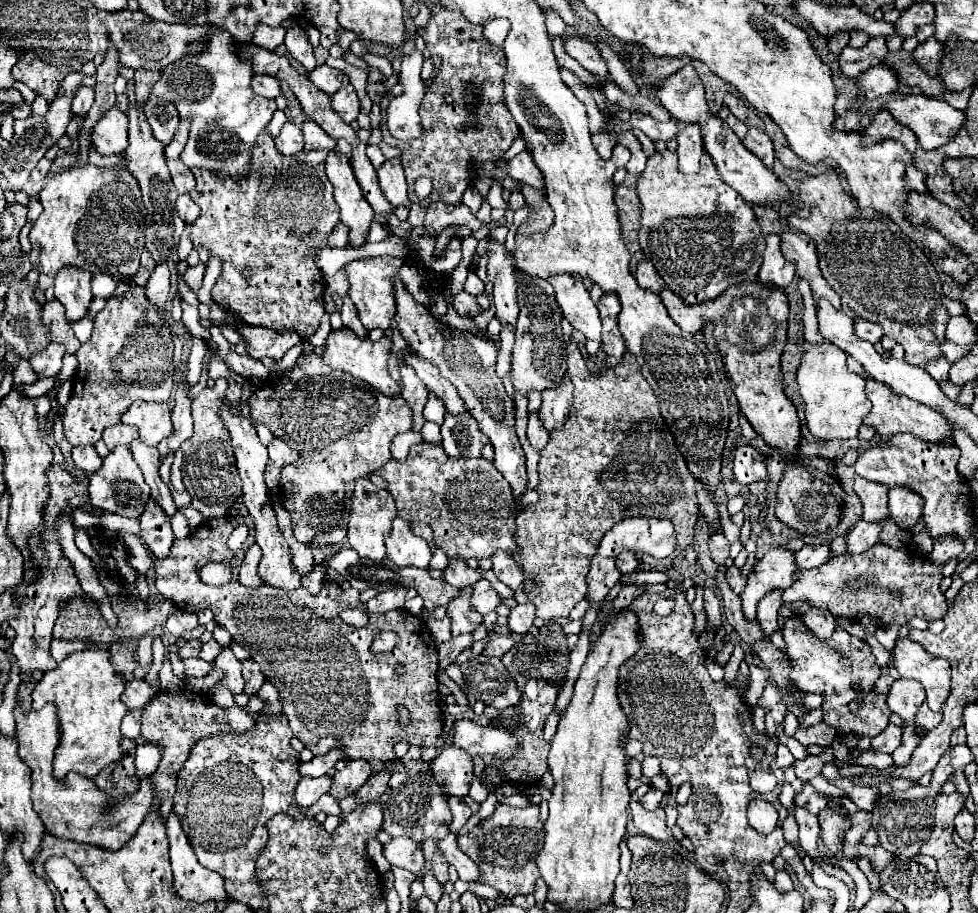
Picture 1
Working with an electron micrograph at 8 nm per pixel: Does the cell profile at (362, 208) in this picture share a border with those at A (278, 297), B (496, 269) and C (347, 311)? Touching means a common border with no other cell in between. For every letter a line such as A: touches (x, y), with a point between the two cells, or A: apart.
A: touches (332, 187)
B: apart
C: apart

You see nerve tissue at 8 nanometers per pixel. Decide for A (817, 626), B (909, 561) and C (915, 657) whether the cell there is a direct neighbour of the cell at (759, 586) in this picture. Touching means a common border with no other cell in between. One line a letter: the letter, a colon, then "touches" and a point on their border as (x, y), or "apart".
A: apart
B: touches (794, 582)
C: apart

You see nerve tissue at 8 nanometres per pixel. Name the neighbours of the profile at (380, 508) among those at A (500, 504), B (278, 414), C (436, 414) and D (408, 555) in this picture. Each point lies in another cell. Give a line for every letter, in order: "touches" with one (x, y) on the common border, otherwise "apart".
A: touches (394, 500)
B: touches (350, 500)
C: apart
D: touches (387, 534)

